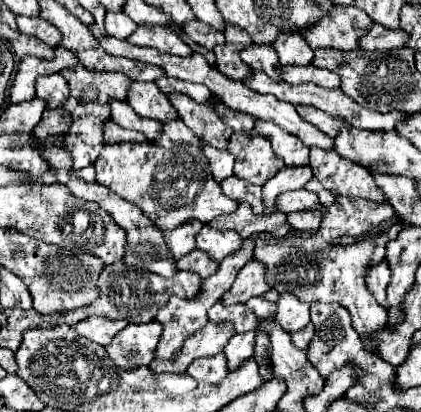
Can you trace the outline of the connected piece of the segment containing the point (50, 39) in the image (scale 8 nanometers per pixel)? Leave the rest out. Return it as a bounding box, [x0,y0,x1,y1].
[16,16,62,48]

